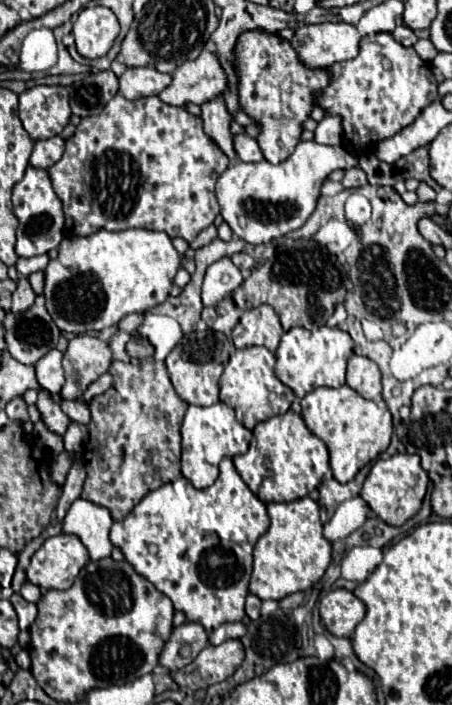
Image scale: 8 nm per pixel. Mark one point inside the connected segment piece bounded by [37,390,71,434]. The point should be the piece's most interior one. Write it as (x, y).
(53, 416)

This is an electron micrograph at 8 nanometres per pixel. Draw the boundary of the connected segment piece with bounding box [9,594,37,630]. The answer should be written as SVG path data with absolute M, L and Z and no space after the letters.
M13 594L13 596L9 598L9 602L13 604L13 608L15 608L17 616L19 616L19 628L21 628L21 630L29 628L29 626L33 624L35 616L37 616L37 606L35 606L33 602L27 602L21 594Z

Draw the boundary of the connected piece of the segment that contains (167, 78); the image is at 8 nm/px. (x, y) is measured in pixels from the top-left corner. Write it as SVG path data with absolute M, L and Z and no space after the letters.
M153 66L127 68L119 76L119 84L121 84L119 92L129 100L143 96L157 96L163 88L167 88L167 84L171 84L171 74L163 74Z

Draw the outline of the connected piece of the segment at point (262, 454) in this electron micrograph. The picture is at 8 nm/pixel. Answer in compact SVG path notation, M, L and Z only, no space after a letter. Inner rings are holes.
M293 410L259 422L253 428L253 438L247 454L233 458L233 464L250 490L261 502L291 502L305 498L319 486L329 472L327 446L305 426L303 418ZM257 460L257 466L255 466Z

